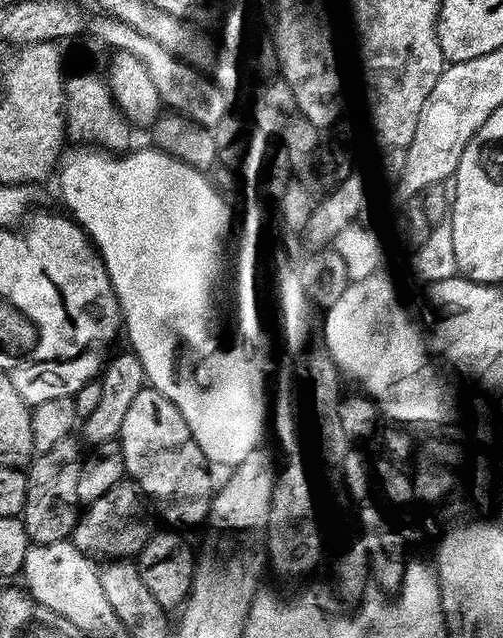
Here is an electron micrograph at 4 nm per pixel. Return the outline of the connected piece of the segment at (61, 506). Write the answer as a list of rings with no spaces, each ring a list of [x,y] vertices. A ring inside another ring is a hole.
[[[74,436],[56,440],[29,463],[26,475],[28,496],[20,517],[35,546],[67,541],[78,522],[80,503],[76,496],[76,484],[80,484],[84,461],[81,445],[83,443]]]

